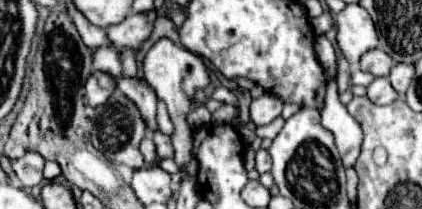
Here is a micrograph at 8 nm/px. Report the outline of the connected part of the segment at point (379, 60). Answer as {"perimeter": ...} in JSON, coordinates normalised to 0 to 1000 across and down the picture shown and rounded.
{"perimeter":[[[898,230],[865,249],[855,268],[855,297],[851,297],[855,335],[874,344],[884,364],[922,364],[922,335],[931,325],[931,306],[936,297],[908,239],[898,239]]]}

